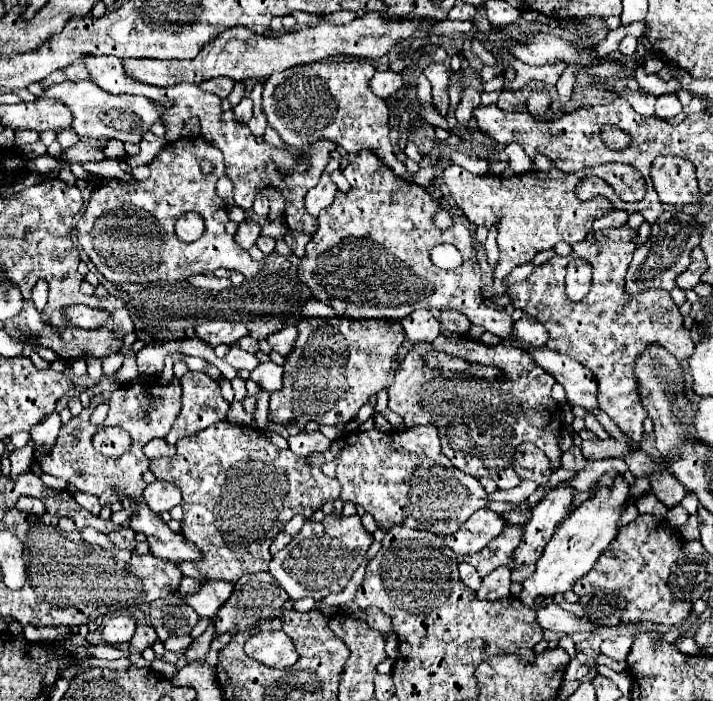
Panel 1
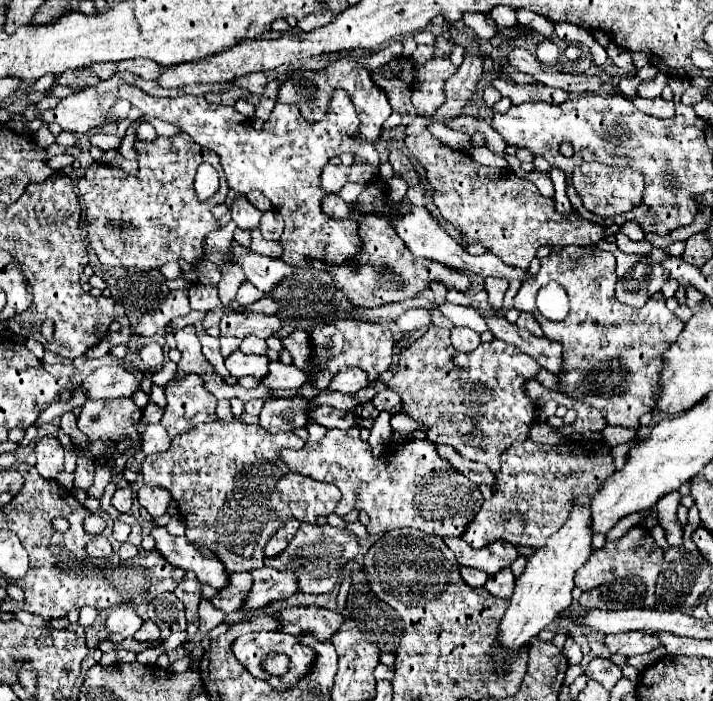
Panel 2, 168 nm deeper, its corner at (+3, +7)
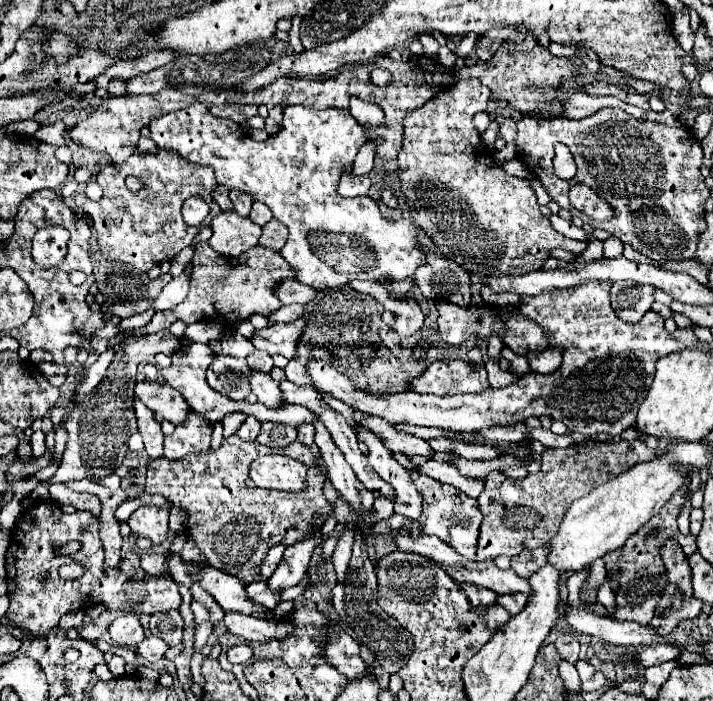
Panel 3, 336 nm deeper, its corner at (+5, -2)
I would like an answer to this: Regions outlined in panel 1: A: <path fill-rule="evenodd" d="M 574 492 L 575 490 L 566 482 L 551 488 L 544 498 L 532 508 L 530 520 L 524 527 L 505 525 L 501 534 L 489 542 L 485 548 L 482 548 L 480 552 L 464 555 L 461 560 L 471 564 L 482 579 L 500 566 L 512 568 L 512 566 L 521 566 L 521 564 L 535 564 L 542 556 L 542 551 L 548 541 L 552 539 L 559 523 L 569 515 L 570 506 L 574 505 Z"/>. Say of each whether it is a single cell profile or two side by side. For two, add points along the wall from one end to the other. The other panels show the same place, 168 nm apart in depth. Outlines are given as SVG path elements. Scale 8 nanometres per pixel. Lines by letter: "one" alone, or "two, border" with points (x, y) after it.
A: two, border (523, 527), (521, 540), (512, 553), (513, 565)

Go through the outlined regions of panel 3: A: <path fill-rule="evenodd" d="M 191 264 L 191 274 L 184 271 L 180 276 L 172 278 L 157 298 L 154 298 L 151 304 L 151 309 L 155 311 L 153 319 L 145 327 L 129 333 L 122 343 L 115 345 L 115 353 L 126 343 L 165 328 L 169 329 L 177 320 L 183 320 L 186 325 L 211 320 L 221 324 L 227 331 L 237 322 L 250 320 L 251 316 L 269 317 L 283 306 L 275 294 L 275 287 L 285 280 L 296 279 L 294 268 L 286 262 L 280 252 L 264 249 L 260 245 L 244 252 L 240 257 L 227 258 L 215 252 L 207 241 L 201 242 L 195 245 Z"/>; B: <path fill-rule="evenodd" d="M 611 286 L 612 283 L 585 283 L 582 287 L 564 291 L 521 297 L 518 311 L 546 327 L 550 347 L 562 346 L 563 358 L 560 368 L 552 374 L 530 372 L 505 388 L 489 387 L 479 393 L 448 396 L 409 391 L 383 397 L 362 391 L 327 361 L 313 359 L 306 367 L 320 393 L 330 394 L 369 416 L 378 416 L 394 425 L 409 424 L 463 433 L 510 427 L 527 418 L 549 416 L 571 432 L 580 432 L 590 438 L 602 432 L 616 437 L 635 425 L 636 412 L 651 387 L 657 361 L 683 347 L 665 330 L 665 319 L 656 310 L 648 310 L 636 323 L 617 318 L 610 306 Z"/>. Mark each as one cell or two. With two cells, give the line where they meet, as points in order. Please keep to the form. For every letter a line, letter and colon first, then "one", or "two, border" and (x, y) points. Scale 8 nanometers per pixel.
A: two, border (190, 274), (189, 288), (186, 296), (173, 307), (155, 313)
B: one

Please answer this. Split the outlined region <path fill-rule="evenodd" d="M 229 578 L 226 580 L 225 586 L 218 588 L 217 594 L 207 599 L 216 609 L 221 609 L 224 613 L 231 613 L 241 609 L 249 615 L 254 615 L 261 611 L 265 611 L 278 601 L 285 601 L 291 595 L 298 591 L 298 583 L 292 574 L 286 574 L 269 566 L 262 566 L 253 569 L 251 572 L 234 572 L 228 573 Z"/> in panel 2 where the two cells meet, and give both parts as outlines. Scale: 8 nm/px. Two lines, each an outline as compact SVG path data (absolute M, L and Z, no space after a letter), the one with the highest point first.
M269 566L250 572L252 584L242 600L241 611L254 615L265 611L278 601L285 601L298 591L298 583L292 574L286 574Z
M250 572L228 573L229 578L225 586L218 588L217 594L207 599L216 609L221 609L224 613L231 613L241 608L242 600L245 599L246 592L252 584Z

